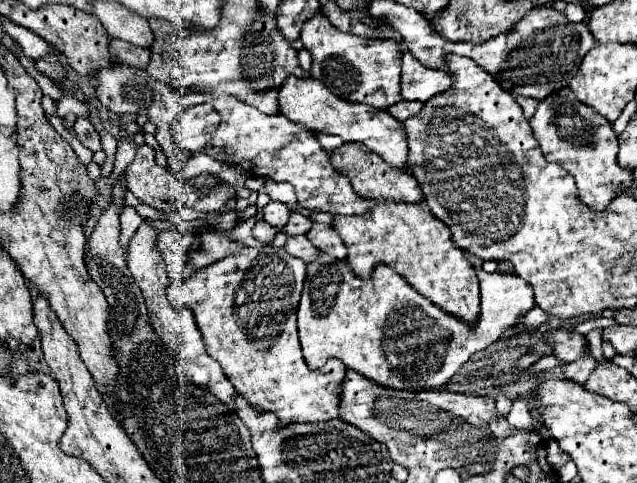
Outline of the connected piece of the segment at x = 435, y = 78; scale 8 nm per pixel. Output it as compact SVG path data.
M408 52L402 56L402 98L426 102L440 92L448 92L452 86L452 78L446 76L444 70L432 70L422 66Z

